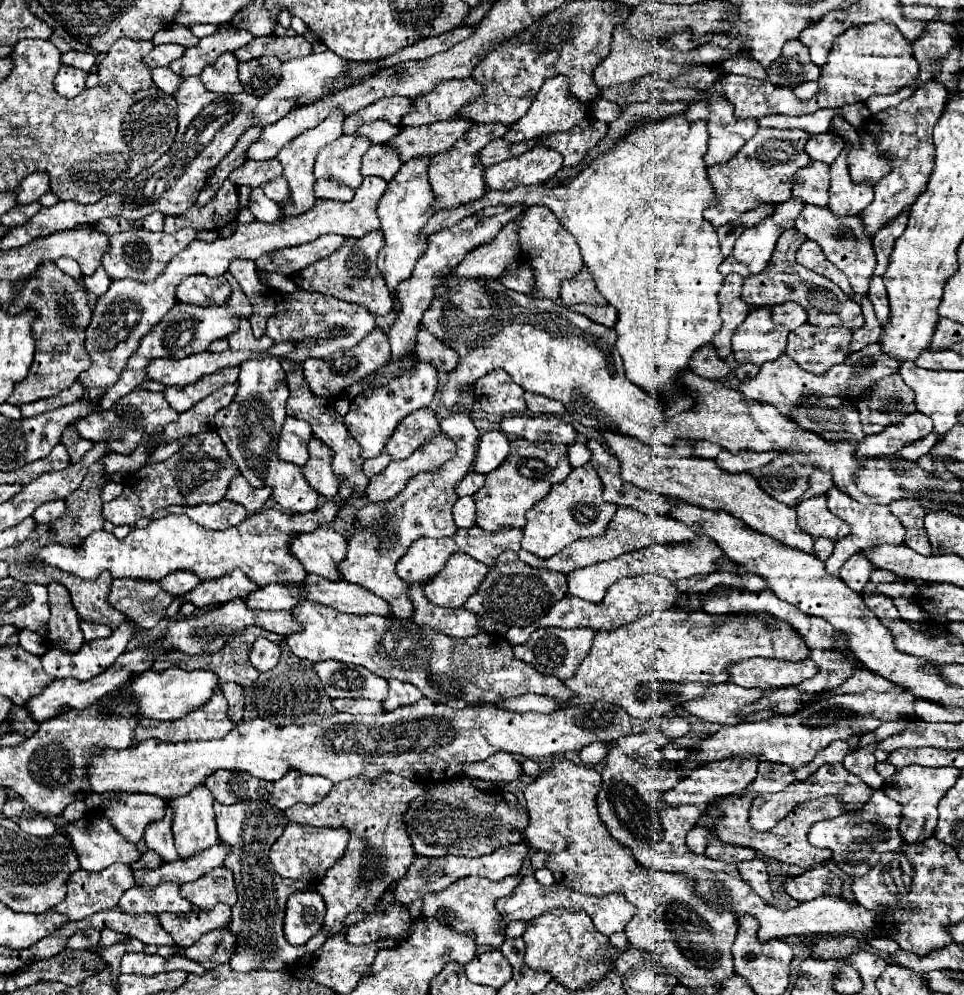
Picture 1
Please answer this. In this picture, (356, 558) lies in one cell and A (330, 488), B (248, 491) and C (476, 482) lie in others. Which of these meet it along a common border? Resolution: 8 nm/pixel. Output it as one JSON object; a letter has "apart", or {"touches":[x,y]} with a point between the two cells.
{"A":"apart","B":"apart","C":{"touches":[460,481]}}

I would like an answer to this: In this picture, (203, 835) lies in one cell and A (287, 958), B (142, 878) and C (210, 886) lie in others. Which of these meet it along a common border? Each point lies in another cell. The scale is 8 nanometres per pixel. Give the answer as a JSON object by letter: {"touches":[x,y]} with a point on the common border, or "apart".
{"A":{"touches":[215,822]},"B":{"touches":[198,853]},"C":"apart"}

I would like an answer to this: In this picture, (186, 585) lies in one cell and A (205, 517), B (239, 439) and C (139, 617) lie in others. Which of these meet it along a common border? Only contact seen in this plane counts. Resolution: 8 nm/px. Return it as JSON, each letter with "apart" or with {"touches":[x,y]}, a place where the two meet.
{"A":"apart","B":"apart","C":{"touches":[164,589]}}

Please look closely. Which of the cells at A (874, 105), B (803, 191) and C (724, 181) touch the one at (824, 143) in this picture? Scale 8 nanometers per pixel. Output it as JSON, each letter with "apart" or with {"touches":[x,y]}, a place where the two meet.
{"A":"apart","B":{"touches":[821,161]},"C":{"touches":[805,151]}}

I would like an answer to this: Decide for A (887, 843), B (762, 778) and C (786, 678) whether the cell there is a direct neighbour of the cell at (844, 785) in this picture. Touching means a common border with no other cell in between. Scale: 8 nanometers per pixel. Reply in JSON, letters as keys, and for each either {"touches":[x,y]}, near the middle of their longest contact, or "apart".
{"A":{"touches":[861,807]},"B":{"touches":[775,792]},"C":"apart"}

